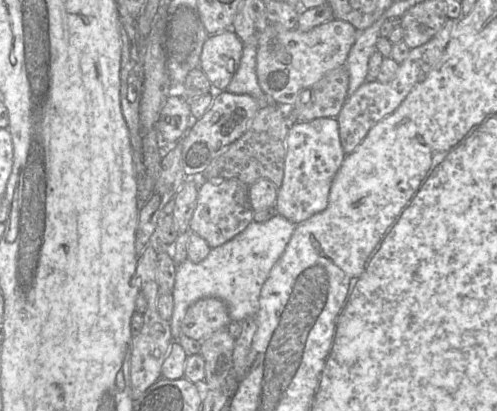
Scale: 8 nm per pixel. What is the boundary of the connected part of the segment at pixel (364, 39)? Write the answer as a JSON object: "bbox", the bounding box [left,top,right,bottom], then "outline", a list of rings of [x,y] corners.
{"bbox":[346,18,385,96],"outline":[[[379,18],[370,27],[358,33],[346,60],[346,69],[349,75],[348,96],[366,82],[369,58],[376,51],[380,28],[385,20]]]}

